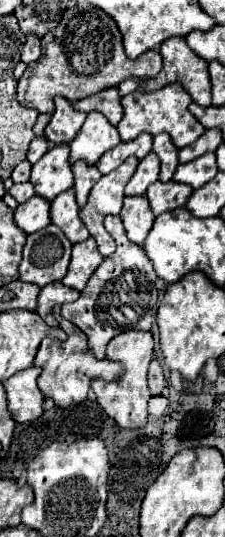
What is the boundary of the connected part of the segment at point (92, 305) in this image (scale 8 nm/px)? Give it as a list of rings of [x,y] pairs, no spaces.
[[[108,216],[104,220],[106,230],[116,240],[116,252],[96,268],[90,276],[86,288],[80,292],[80,298],[70,304],[62,304],[62,316],[82,328],[88,336],[90,350],[96,358],[106,356],[106,344],[126,330],[150,330],[156,318],[158,290],[156,290],[156,272],[144,248],[130,242],[120,216]]]

